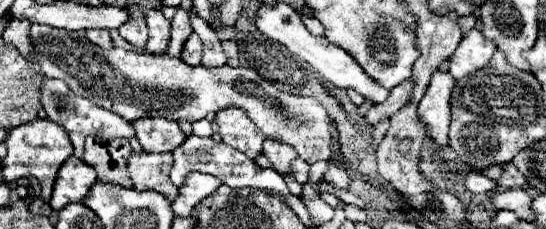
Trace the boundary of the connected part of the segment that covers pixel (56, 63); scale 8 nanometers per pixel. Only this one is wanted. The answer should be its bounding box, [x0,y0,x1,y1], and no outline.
[32,25,332,163]

